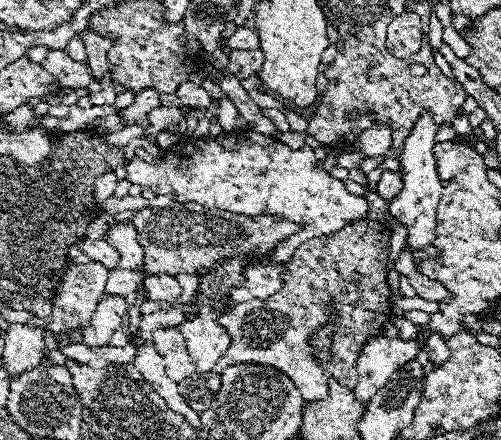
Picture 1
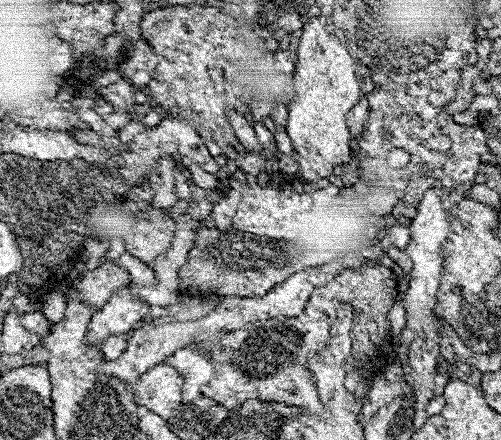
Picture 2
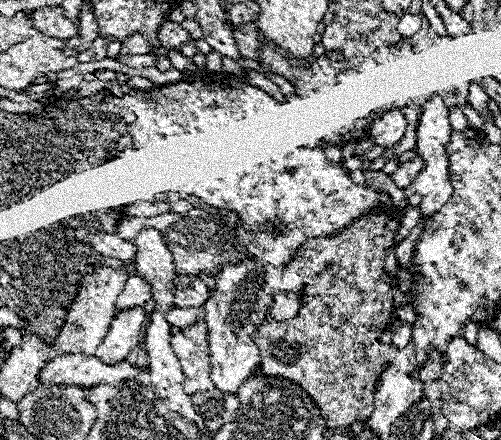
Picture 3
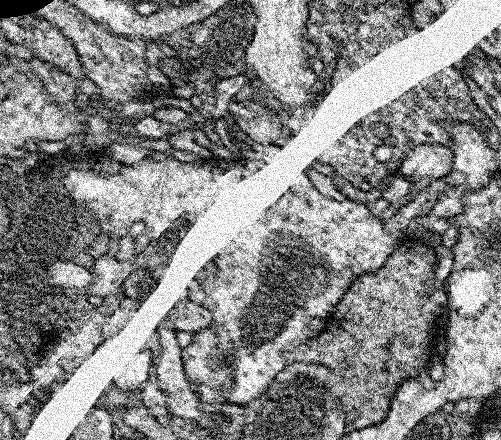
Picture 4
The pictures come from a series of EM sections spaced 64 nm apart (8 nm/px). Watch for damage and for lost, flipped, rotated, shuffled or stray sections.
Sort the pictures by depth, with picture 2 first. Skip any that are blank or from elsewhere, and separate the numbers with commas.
2, 1, 3, 4

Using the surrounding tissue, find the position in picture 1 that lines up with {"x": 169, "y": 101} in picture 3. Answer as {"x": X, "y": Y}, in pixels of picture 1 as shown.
{"x": 182, "y": 156}

